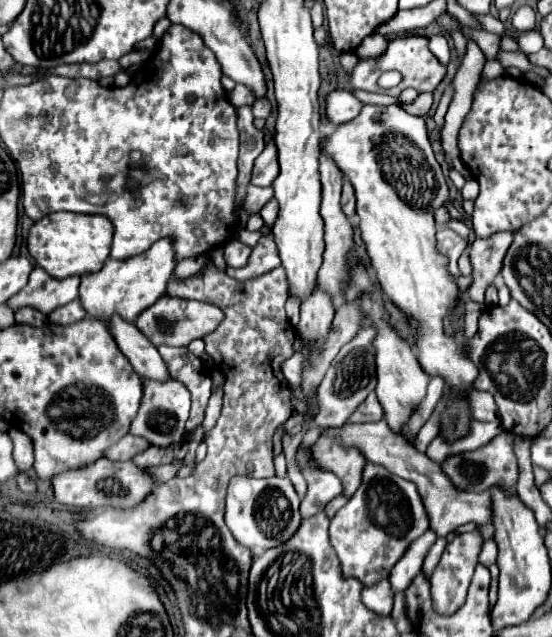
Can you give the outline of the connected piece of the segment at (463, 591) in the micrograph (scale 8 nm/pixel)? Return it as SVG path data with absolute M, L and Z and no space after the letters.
M477 531L457 535L451 543L447 543L447 547L441 555L441 561L437 563L437 567L431 573L431 595L433 595L435 609L439 609L441 613L449 615L455 609L459 609L459 605L463 603L463 597L467 595L467 587L471 583L471 575L477 567L477 555L479 555L481 543L483 543L483 539L479 537Z

